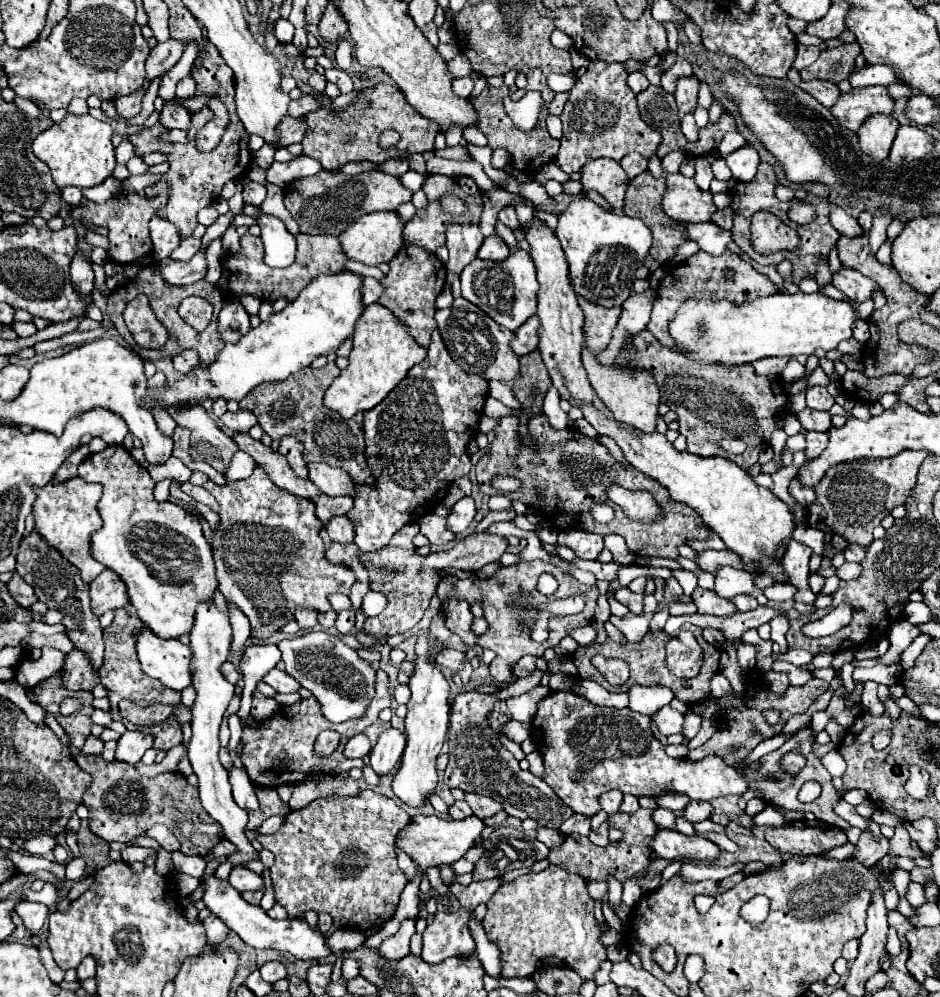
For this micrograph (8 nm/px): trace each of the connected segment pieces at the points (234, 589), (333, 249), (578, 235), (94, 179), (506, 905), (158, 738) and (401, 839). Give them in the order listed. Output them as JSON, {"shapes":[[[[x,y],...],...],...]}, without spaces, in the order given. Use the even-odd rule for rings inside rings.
{"shapes":[[[[255,465],[253,475],[247,479],[225,485],[207,481],[203,487],[213,493],[221,507],[219,525],[211,529],[211,551],[217,565],[219,591],[249,619],[253,641],[269,639],[287,621],[293,621],[293,613],[297,607],[309,607],[319,613],[325,613],[333,609],[327,599],[329,595],[349,595],[349,589],[355,585],[355,573],[347,565],[331,563],[325,557],[325,545],[321,539],[323,523],[317,521],[313,501],[277,489],[277,485],[273,485],[273,481],[269,481],[267,473],[261,469],[261,465]]],[[[245,233],[241,237],[241,251],[227,255],[221,263],[223,277],[219,279],[217,287],[221,287],[221,293],[229,301],[239,301],[243,295],[259,297],[263,303],[273,303],[279,297],[285,297],[287,301],[293,301],[297,293],[319,273],[337,273],[345,267],[349,261],[345,257],[345,251],[341,249],[341,243],[335,235],[307,235],[299,233],[296,238],[297,251],[295,261],[289,267],[271,269],[263,263],[263,243],[261,237],[255,237],[251,233]]],[[[583,197],[559,213],[555,235],[569,261],[569,277],[575,293],[601,307],[617,307],[631,295],[635,271],[645,263],[653,243],[653,233],[641,219],[617,215]]],[[[67,115],[61,123],[55,123],[47,131],[39,133],[33,141],[33,153],[45,161],[51,169],[53,181],[59,189],[67,185],[95,187],[101,185],[115,169],[115,147],[111,143],[113,129],[109,123],[103,123],[91,115]]],[[[557,865],[501,885],[487,903],[483,923],[489,939],[501,949],[503,977],[531,977],[549,965],[565,965],[575,969],[583,979],[593,979],[605,961],[601,929],[593,911],[595,903],[589,897],[585,879]]],[[[171,717],[171,725],[167,727],[157,727],[157,731],[151,731],[155,735],[155,743],[153,747],[155,749],[163,749],[163,751],[169,751],[171,747],[179,745],[181,743],[181,727],[177,725],[175,717]]],[[[437,815],[411,817],[411,823],[397,837],[397,849],[407,851],[407,855],[423,869],[423,881],[420,885],[423,894],[427,895],[429,892],[427,867],[437,867],[441,863],[455,863],[457,859],[461,859],[467,853],[467,849],[471,845],[475,845],[475,841],[481,837],[483,829],[485,829],[483,819],[479,819],[475,815],[465,817],[461,821],[453,821],[453,819],[445,819],[445,817],[437,817]]]]}

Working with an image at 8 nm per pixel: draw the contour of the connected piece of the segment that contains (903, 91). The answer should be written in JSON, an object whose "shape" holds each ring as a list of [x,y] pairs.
{"shape":[[[895,84],[888,87],[889,94],[894,99],[899,99],[901,97],[911,97],[919,95],[920,92],[915,88],[910,88],[906,85]]]}

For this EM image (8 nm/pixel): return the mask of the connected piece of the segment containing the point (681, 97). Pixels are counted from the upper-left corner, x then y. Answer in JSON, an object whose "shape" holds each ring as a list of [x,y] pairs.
{"shape":[[[681,77],[681,79],[677,79],[675,99],[677,99],[677,107],[679,107],[679,117],[683,117],[689,111],[695,111],[695,107],[697,107],[697,91],[699,91],[697,77]]]}

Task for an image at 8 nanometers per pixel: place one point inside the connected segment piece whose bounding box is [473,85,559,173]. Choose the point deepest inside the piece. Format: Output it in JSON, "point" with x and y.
{"point":[529,151]}

